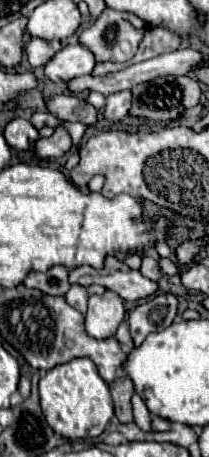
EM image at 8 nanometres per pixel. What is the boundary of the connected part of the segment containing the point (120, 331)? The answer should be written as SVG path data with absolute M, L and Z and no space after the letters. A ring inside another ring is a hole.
M123 320L123 324L117 328L115 338L117 338L117 342L121 344L123 350L131 350L133 340L131 340L131 334L129 334L129 324L127 324L127 320Z

